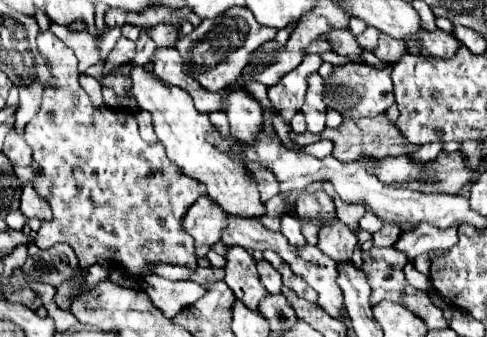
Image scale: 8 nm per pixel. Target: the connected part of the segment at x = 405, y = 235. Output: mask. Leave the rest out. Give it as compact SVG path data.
M420 223L410 231L402 231L392 249L402 249L402 253L406 253L408 257L418 257L434 249L450 249L454 243L456 243L456 225L448 229L438 229L434 225Z

